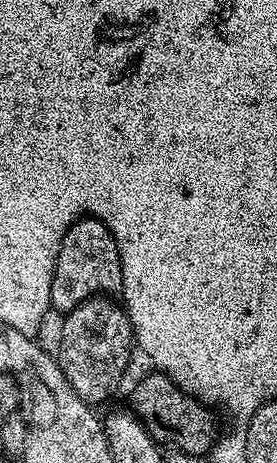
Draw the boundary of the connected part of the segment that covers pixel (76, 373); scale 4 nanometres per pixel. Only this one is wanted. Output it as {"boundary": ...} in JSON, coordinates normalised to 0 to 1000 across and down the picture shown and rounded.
{"boundary":[[[397,641],[310,646],[253,672],[224,698],[224,734],[209,741],[202,773],[245,832],[329,875],[357,875],[426,844],[455,790],[469,784],[469,749],[487,747],[484,715],[469,706],[469,683],[437,652],[408,654]]]}

